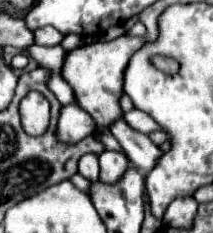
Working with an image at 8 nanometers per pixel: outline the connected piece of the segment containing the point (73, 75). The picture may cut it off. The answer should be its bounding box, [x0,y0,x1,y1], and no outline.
[62,36,144,126]

